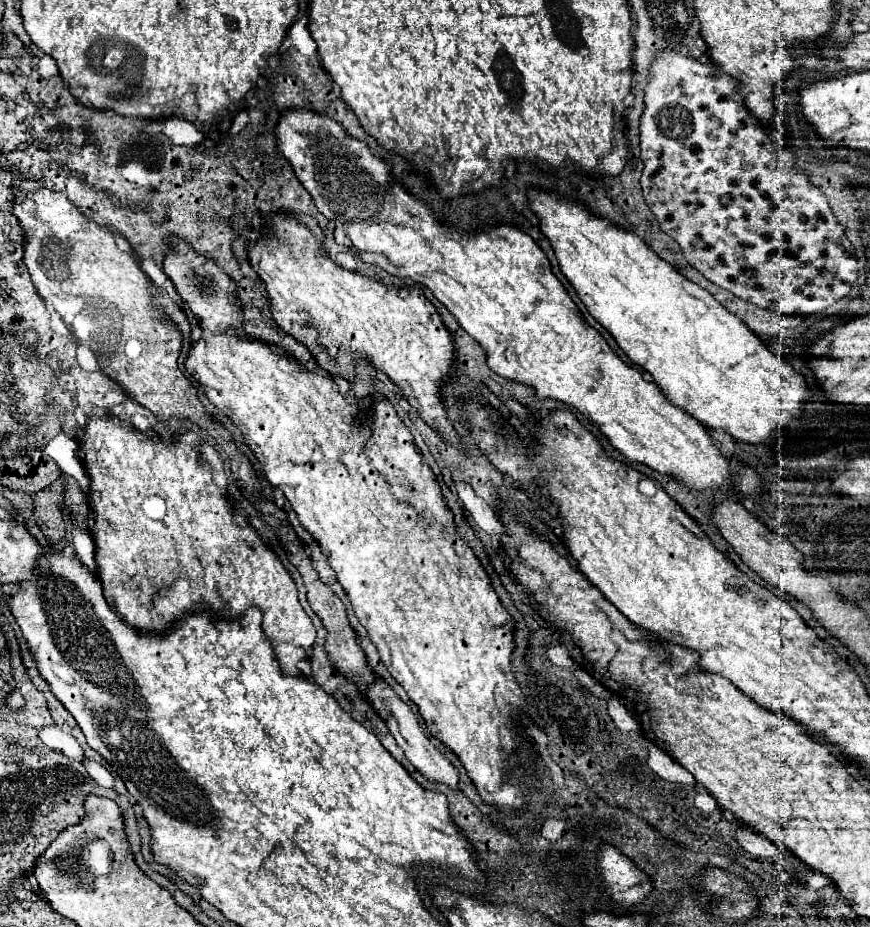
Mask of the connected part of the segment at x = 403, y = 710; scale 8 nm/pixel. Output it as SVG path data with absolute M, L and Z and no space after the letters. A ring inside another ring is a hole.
M377 677L377 681L369 687L367 697L371 699L373 709L381 715L381 719L385 719L385 723L387 723L391 735L395 737L397 745L405 751L405 757L417 767L417 771L419 771L425 779L433 781L433 783L441 783L441 785L447 785L447 787L451 787L451 789L459 789L459 771L457 771L457 767L453 767L453 763L451 763L443 753L439 753L439 751L435 749L435 745L433 745L433 743L429 741L429 737L423 733L423 729L421 729L419 721L415 719L413 711L409 709L409 705L405 705L405 703L397 697L397 693L395 693L381 677Z

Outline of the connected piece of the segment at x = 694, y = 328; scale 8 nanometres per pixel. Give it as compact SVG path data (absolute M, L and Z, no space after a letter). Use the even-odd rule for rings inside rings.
M529 191L531 209L541 219L541 231L551 241L563 275L575 287L589 313L615 337L627 357L649 371L671 403L695 417L709 429L721 429L737 441L761 445L773 437L779 425L805 415L807 399L813 397L807 381L785 359L777 357L743 319L729 313L715 297L693 285L635 233L623 231L593 217L585 207L545 191Z

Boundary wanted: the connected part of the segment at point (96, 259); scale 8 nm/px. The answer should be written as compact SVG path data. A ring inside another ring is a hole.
M39 189L35 193L17 191L11 211L25 229L27 237L23 261L39 295L53 305L63 321L69 321L69 329L75 333L77 341L97 355L101 371L117 381L129 397L153 411L159 421L169 421L173 417L189 419L189 401L197 401L199 397L177 365L183 347L183 333L165 315L165 309L155 303L155 297L151 295L151 281L141 265L131 255L117 249L115 237L107 227L83 217L65 193L55 193L49 189Z

